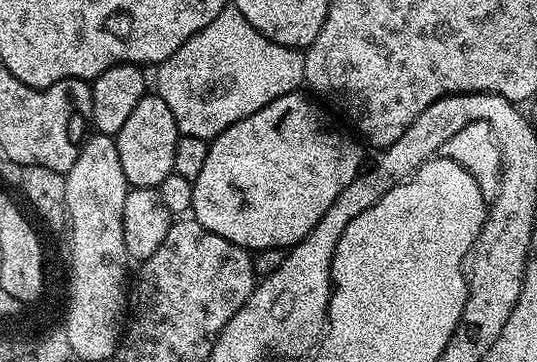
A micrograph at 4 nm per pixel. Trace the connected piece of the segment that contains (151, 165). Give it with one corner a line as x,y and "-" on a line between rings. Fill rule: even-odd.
145,93
138,105
134,105
134,113
126,117
126,125
122,125
114,138
118,145
118,157
122,157
122,173
126,173
126,181
132,187
156,188
167,175
173,174
178,132
174,113
170,113
160,95

